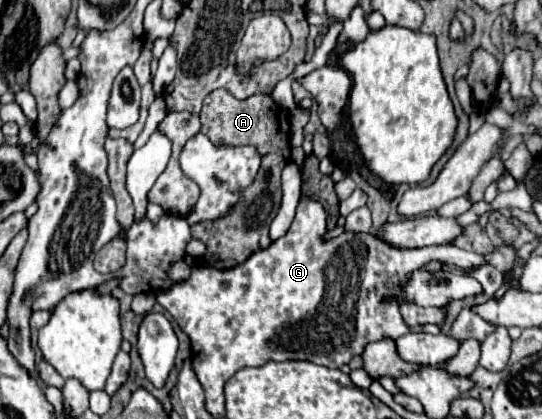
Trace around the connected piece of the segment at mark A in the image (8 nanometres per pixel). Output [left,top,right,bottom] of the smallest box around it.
[192,88,290,268]

